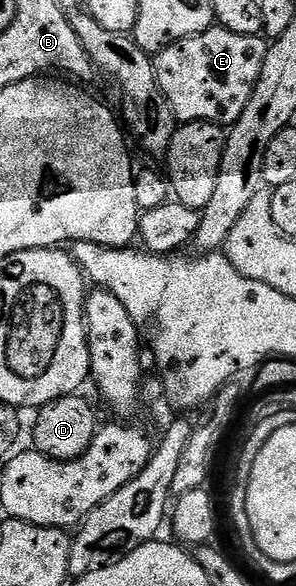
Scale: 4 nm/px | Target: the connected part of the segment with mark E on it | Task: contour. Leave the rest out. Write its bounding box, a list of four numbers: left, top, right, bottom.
[154,25,269,125]

